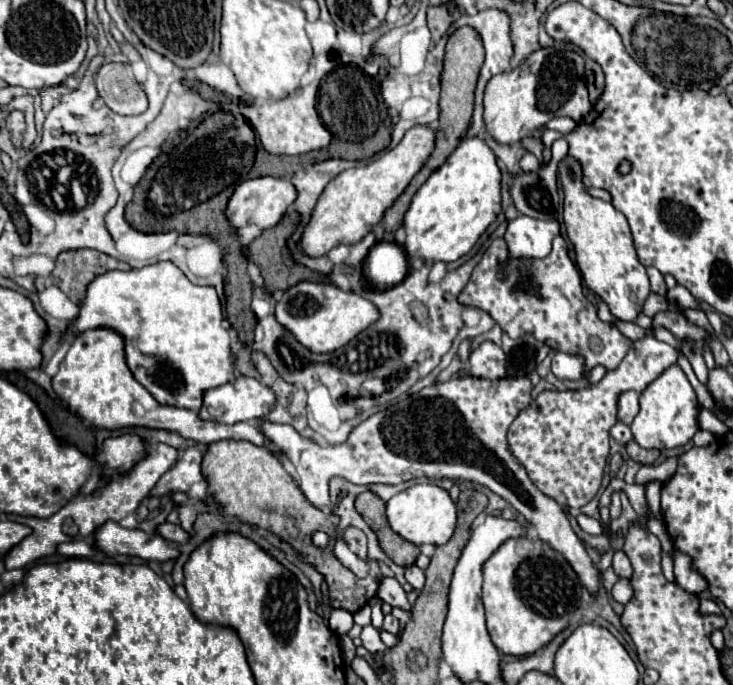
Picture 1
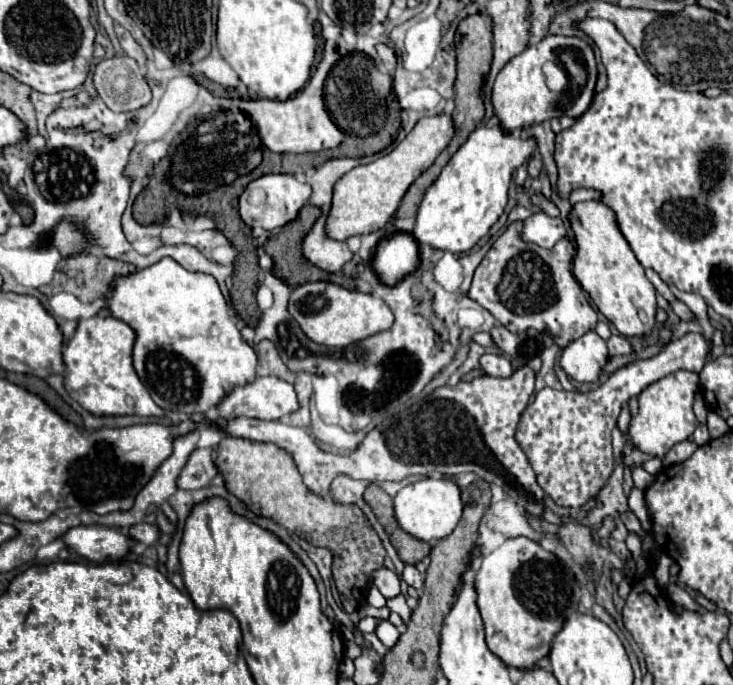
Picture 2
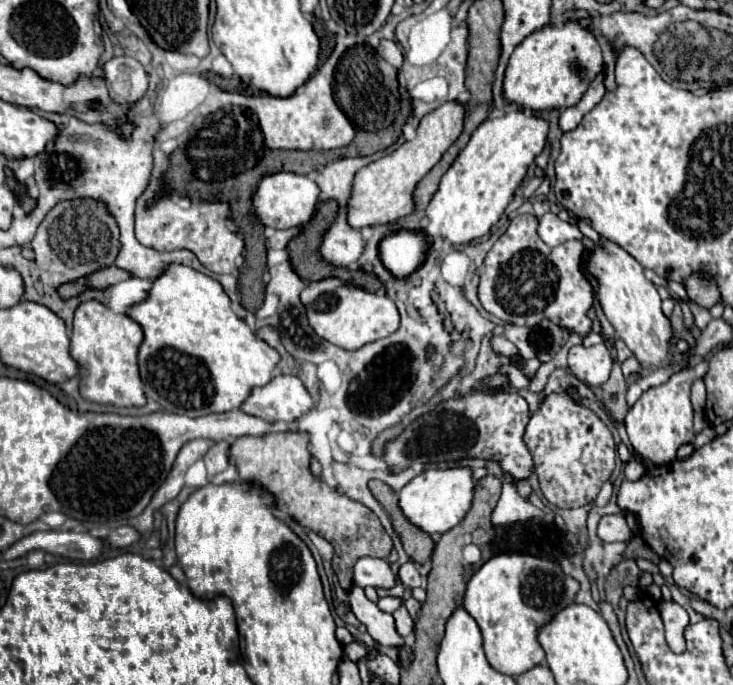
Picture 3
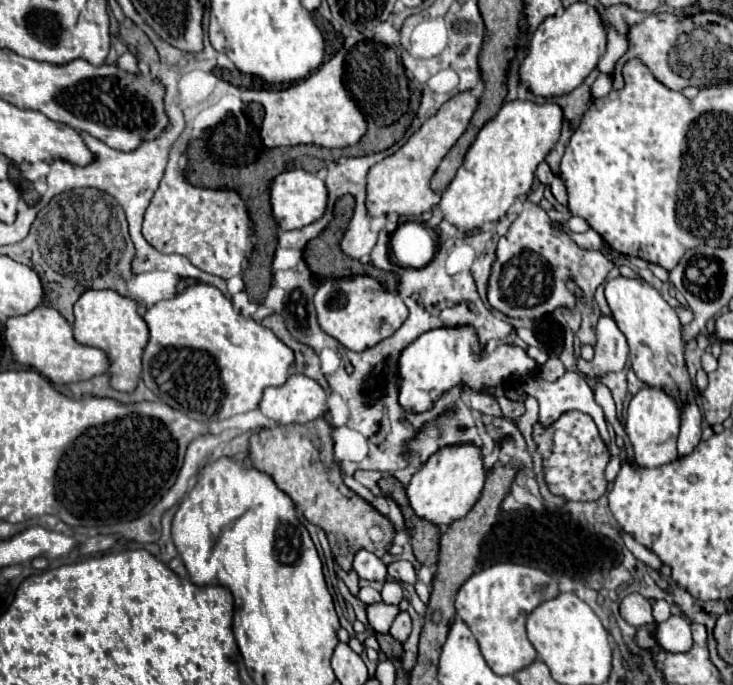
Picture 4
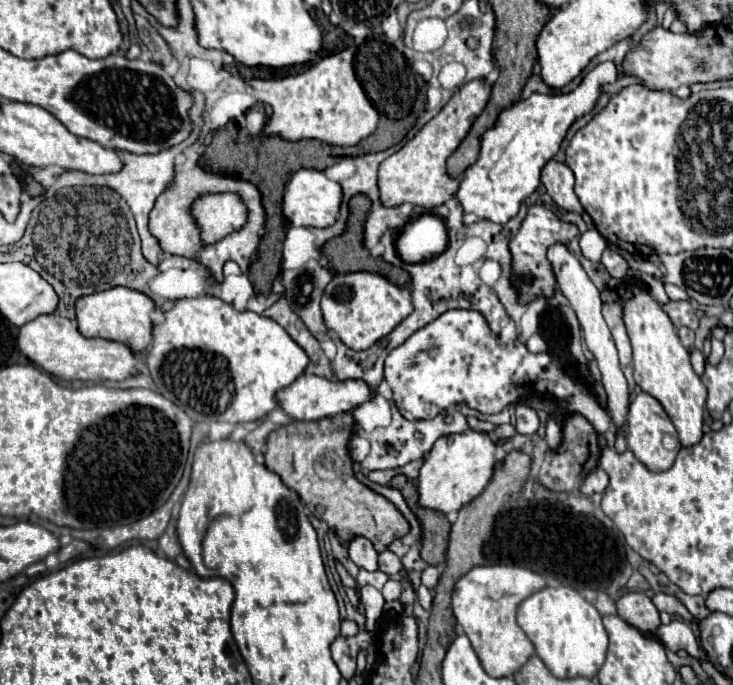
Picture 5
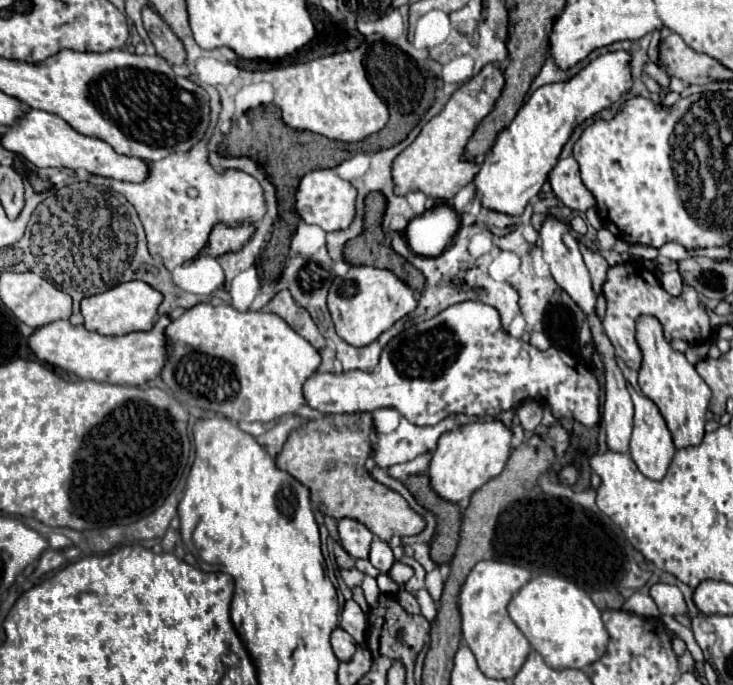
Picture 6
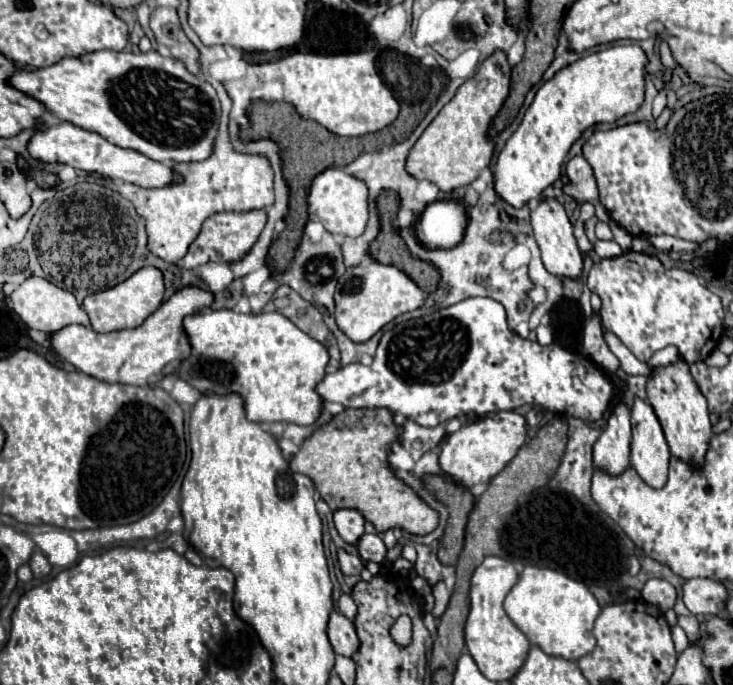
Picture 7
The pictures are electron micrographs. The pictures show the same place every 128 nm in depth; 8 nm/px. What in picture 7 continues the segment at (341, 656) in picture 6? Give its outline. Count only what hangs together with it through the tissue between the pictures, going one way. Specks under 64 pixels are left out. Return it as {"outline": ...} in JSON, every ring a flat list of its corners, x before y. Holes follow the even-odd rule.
{"outline":[[332,610,332,614,330,614,328,638,330,638,330,644,336,654,352,656,358,648,358,636,354,630,354,622,338,610]]}

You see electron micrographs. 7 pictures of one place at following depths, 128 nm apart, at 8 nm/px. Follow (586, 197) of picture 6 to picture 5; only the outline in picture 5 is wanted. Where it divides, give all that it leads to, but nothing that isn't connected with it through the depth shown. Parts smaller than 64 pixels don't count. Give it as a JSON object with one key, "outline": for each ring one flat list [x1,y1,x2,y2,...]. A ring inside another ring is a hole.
{"outline":[[550,160,544,168,542,168,542,184,546,186,548,194,552,196,552,200,570,212,582,214,584,208,574,192,574,176,572,170,558,160]]}

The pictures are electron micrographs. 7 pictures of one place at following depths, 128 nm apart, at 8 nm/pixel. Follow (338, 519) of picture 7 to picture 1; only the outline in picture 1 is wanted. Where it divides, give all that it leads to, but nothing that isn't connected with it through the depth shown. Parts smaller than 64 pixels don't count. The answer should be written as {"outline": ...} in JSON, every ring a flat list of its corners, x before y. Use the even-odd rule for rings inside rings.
{"outline":[[382,578,378,586,378,598,388,602,390,606,400,606,402,610,410,610,410,604,406,600,406,592,398,584,396,578]]}

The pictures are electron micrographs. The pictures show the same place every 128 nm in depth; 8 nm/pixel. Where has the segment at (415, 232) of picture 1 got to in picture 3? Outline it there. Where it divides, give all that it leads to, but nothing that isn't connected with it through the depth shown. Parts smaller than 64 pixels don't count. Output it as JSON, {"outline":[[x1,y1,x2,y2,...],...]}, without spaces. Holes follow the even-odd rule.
{"outline":[[520,108,482,122,450,170,442,176,440,188,426,208,426,216,430,220,424,230,426,236,442,236,454,246,462,246,488,234,504,214,530,164,544,150,548,130,550,124,544,118]]}

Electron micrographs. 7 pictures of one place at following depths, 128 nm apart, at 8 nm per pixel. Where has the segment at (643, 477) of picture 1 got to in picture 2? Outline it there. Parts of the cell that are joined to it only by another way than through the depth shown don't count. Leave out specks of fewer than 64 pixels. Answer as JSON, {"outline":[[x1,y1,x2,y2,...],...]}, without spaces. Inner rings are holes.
{"outline":[[686,440,686,442,676,444,676,446,666,454,666,458,664,458,664,466,684,462,686,458,690,458,690,456,694,454,694,450,696,450,696,448,698,448,698,446,696,446,696,442,694,442,694,440]]}

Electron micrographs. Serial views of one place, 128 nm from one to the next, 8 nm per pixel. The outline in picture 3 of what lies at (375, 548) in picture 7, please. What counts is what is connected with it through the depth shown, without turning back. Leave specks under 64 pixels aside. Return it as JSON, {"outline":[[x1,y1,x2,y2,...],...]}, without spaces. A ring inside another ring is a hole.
{"outline":[[406,562,406,564,402,564,400,566,400,570,398,570,398,578,402,580,402,584,404,586,408,586,408,588,416,588,416,586,420,586,420,574,418,574,418,570,416,570,416,566,414,566,414,562]]}

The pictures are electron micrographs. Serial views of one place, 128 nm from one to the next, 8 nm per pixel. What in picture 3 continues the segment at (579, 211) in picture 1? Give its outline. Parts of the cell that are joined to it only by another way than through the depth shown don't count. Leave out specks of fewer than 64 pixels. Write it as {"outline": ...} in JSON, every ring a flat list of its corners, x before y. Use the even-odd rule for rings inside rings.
{"outline":[[604,240,602,246,598,246,592,254,588,254,586,258,586,270,596,276,598,280,598,300,602,304,602,310,606,314,606,318,612,322,616,334,626,342,626,346,632,350,632,354,636,356,636,360,640,362,642,368,658,368,660,364,664,364,668,360,670,348,672,348,672,338,674,338,674,330,670,324,670,318,662,312,662,300,660,294,656,290,656,286,646,280,644,276,644,268,620,246]]}

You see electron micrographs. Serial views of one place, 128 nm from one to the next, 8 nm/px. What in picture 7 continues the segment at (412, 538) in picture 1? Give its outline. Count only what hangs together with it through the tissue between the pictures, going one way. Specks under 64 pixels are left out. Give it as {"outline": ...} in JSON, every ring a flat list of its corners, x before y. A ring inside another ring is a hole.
{"outline":[[514,410,490,412,464,424,442,444,440,466,446,474,450,474,468,488,478,482,488,482,498,472,502,472,502,468,516,456,520,446,526,442,526,436,528,436,528,422,522,414]]}

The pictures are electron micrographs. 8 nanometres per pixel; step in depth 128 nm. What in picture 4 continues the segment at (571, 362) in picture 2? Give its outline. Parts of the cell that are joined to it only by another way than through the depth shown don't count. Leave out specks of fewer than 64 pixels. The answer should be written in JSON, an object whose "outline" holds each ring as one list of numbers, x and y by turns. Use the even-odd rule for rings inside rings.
{"outline":[[600,314,596,328,598,328,598,342,594,346,594,358,590,362,580,358,578,368,586,376,600,378,608,372,618,372,624,368,628,360,628,342,610,314,608,316]]}

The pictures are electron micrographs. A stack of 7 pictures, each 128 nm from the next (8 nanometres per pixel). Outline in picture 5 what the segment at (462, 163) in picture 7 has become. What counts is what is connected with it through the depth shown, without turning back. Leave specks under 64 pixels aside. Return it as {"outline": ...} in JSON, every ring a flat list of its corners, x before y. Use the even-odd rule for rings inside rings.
{"outline":[[482,78,466,82,412,140,408,140,398,152,380,164,378,188,384,206,400,206,404,202,412,202,416,206,434,208,448,202,456,194,460,180,448,176,446,160,460,146,460,140,464,140,468,134,476,116,480,116,480,112,486,108,490,92,492,86]]}

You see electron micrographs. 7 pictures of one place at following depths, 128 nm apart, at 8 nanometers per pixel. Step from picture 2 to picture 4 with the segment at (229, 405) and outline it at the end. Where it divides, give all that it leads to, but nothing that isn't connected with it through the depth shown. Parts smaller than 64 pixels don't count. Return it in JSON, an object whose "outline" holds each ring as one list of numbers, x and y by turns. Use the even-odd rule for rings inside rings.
{"outline":[[292,374,286,384,266,388,260,410,278,424,306,424,328,412,328,392,304,374]]}

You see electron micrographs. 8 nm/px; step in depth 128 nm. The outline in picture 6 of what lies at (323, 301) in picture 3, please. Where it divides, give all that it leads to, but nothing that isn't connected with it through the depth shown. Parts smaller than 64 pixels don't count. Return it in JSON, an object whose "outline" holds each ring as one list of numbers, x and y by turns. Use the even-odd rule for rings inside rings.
{"outline":[[352,266,344,278,334,280,328,292,328,308,336,334,352,346,368,346,396,320,414,312,416,304,414,290,406,282,396,278,394,272,372,266]]}

